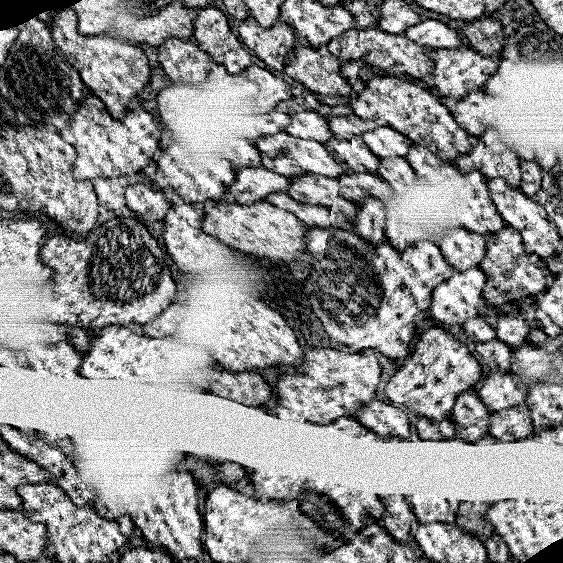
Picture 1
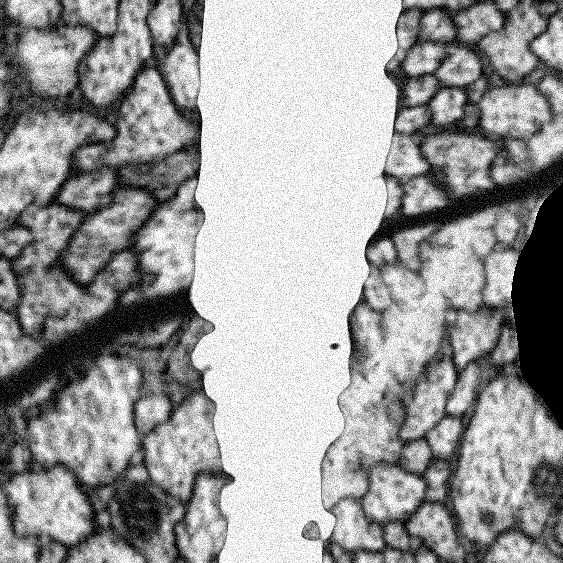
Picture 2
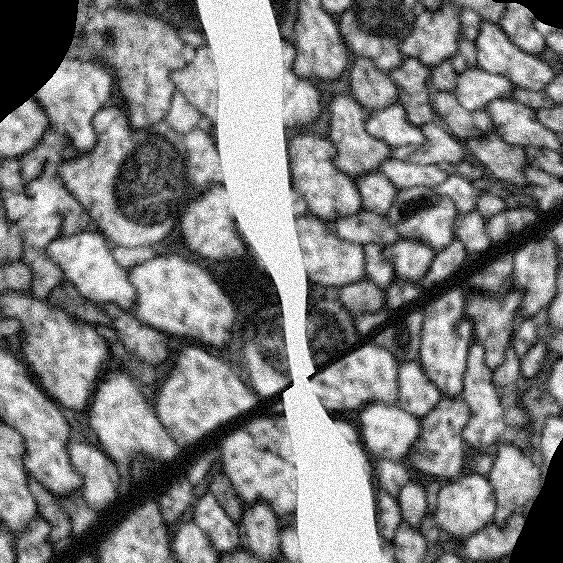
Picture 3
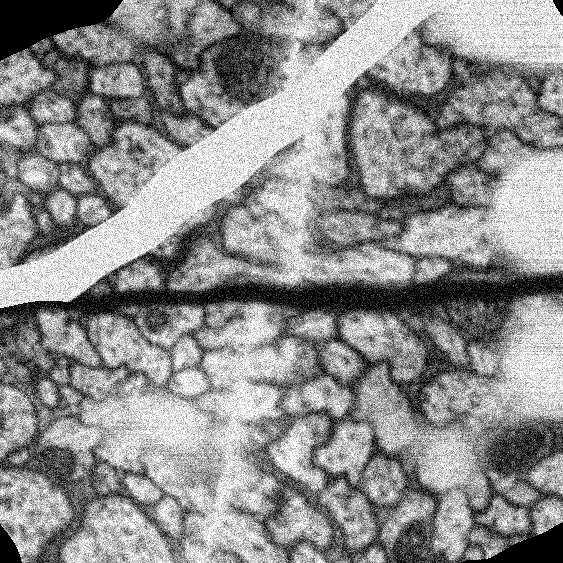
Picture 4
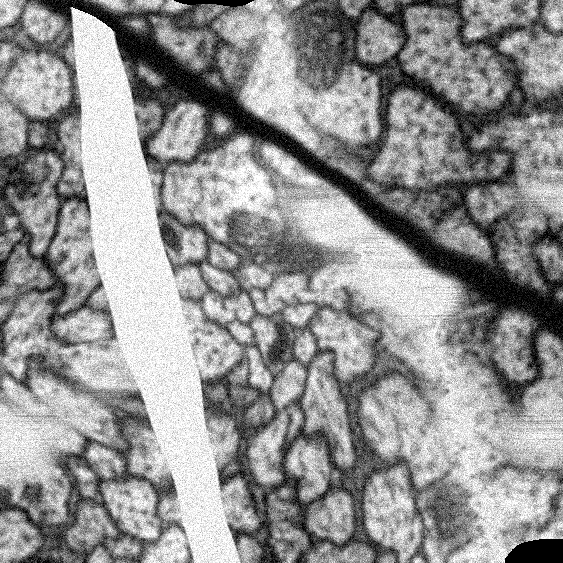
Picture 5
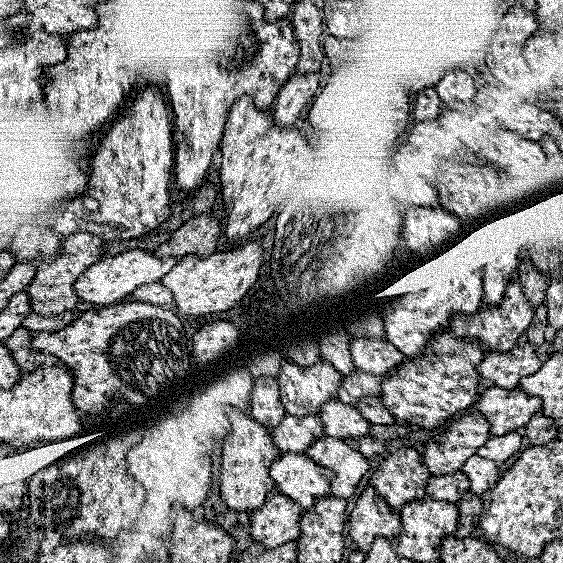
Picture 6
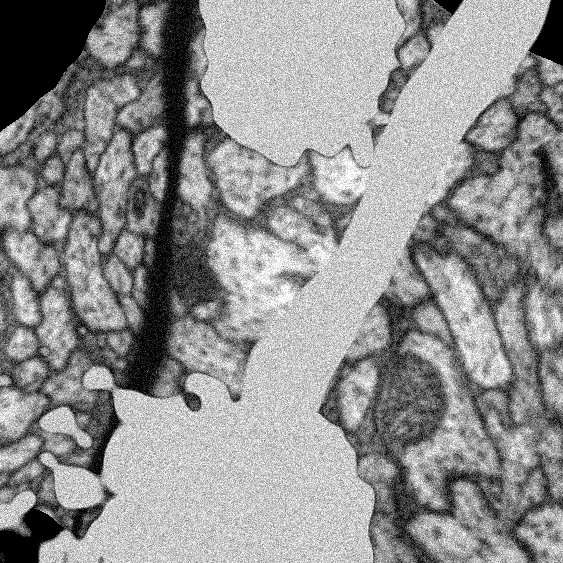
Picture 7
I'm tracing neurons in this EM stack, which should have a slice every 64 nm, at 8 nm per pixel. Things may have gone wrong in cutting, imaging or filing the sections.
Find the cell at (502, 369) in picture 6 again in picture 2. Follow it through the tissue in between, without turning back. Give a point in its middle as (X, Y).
(462, 288)

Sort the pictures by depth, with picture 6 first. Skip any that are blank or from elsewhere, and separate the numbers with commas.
6, 4, 1, 3, 7, 5, 2

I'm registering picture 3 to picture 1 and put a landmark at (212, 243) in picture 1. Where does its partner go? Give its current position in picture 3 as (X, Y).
(225, 233)

